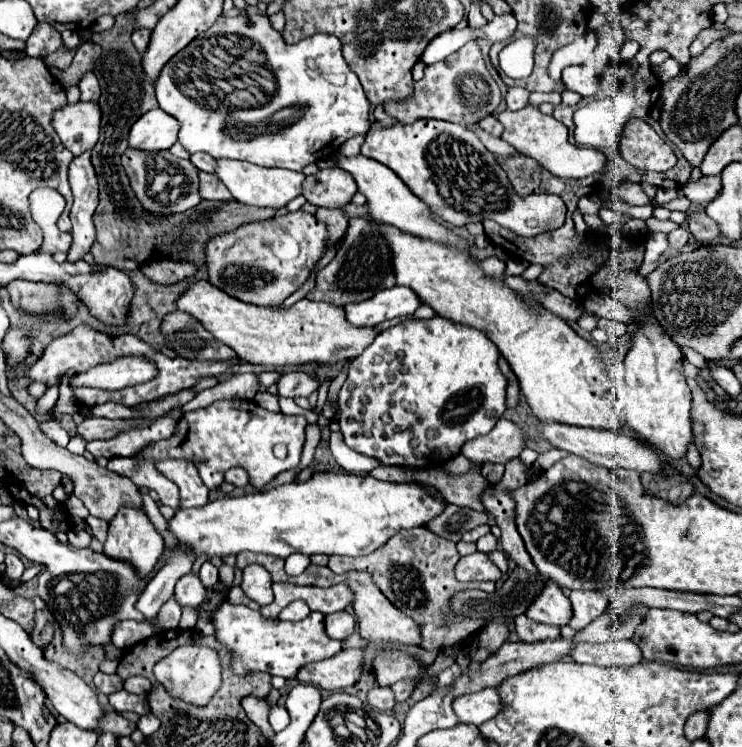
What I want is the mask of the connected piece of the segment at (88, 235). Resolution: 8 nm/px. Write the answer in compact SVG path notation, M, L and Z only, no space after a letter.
M85 152L77 156L69 166L69 182L73 188L73 208L71 208L71 222L73 222L73 244L69 248L67 260L79 262L91 250L95 242L95 224L93 212L97 208L97 176L91 164L91 154Z

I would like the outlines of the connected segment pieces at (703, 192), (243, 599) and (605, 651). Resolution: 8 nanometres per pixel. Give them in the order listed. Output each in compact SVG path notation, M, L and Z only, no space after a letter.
M703 176L703 178L697 180L697 182L685 184L685 186L683 186L683 192L685 192L685 196L687 196L691 202L709 204L709 202L715 200L717 194L721 192L721 178L719 178L719 176Z
M235 586L235 588L231 588L231 590L229 590L227 600L231 600L231 604L245 604L245 606L251 606L251 608L259 610L259 606L257 606L255 602L251 602L251 600L245 596L245 592L243 592L239 586Z
M633 640L605 642L605 644L579 644L571 654L577 664L597 666L635 666L643 660L641 648Z

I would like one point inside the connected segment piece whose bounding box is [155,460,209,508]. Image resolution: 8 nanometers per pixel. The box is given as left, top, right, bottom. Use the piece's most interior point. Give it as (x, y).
(192, 492)

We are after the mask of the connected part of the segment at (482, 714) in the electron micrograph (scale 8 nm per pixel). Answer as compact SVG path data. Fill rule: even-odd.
M493 686L493 688L483 688L481 692L475 694L457 696L453 702L453 710L461 722L481 726L483 722L495 718L503 710L501 702L503 700L497 692L497 686Z

